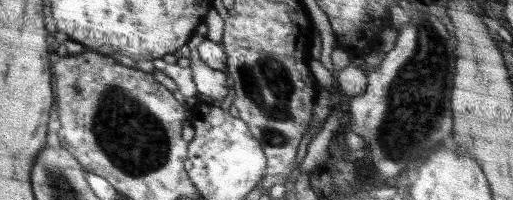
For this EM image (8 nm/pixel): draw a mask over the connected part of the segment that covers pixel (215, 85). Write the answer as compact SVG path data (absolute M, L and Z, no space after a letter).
M197 31L189 41L190 57L185 62L192 68L192 79L196 84L197 93L208 95L213 100L223 100L227 97L228 85L224 71L207 66L198 55L198 45L206 40L205 33Z

